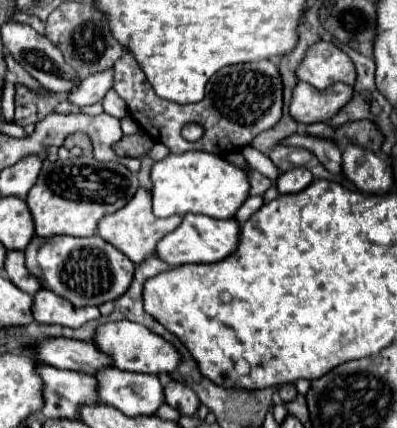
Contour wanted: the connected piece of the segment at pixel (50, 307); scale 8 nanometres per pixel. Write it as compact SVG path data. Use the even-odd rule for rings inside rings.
M39 289L33 297L33 319L37 323L55 323L63 327L81 327L83 323L101 317L97 307L73 307L67 299Z

